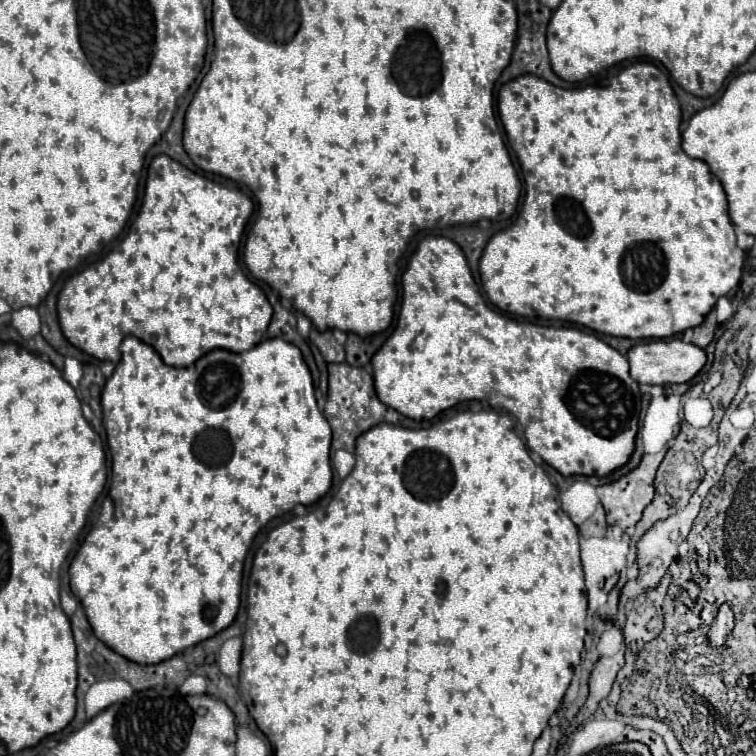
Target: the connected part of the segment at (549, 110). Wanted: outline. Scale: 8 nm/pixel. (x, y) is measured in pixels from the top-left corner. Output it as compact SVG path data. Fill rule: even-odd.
M636 61L624 67L608 85L586 85L582 89L562 89L540 77L524 75L504 83L498 91L498 116L503 125L508 146L518 155L526 197L514 223L494 233L480 257L482 287L492 305L504 313L514 313L530 319L562 319L590 327L592 331L630 337L630 339L664 339L678 335L690 327L698 327L706 313L716 305L718 297L728 295L742 277L744 251L736 245L732 221L728 217L726 193L718 177L700 159L688 157L680 147L680 105L670 87L668 75L648 61Z

